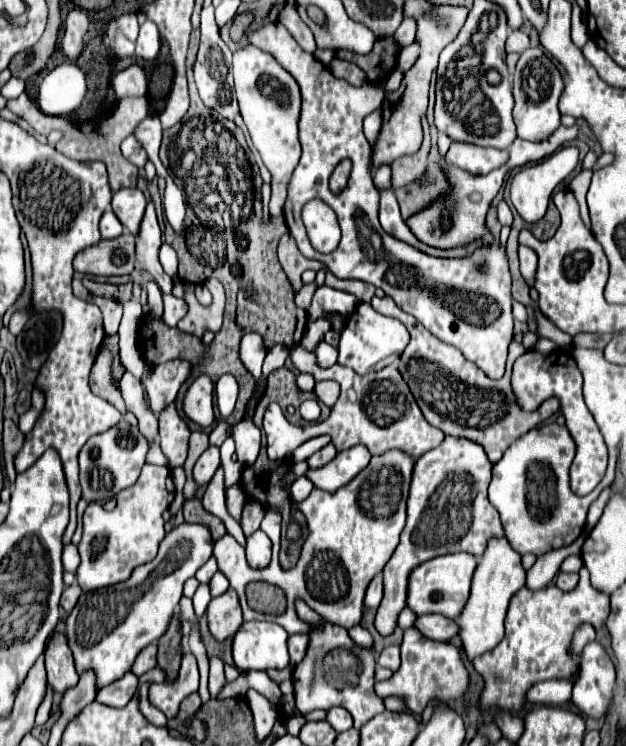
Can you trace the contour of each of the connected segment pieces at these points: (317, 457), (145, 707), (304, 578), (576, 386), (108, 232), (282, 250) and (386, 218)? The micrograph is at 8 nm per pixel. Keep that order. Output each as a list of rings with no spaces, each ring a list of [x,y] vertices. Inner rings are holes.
[[[329,443],[325,449],[313,453],[313,455],[307,459],[307,461],[309,461],[309,469],[319,469],[319,467],[327,465],[329,461],[335,459],[335,455],[337,455],[337,449],[335,449],[335,445]]]
[[[145,683],[145,685],[139,687],[139,695],[141,695],[141,713],[143,713],[153,725],[165,727],[165,725],[167,725],[167,717],[165,717],[161,711],[157,711],[153,705],[149,705],[149,701],[147,701],[147,687],[149,687],[149,683]]]
[[[385,453],[385,457],[373,457],[371,463],[359,473],[353,481],[339,487],[335,493],[313,489],[311,495],[293,507],[301,509],[307,517],[309,535],[303,543],[301,557],[297,565],[289,571],[283,571],[277,559],[279,553],[279,529],[281,515],[271,509],[265,513],[263,531],[273,541],[273,559],[263,569],[253,569],[247,563],[245,549],[231,535],[223,535],[213,549],[219,571],[229,579],[231,587],[237,591],[243,619],[245,621],[273,621],[285,627],[287,633],[309,633],[309,625],[299,619],[295,611],[295,601],[303,599],[313,611],[317,611],[325,623],[351,629],[363,619],[363,599],[369,581],[383,571],[385,563],[393,555],[399,535],[405,527],[405,501],[409,493],[409,481],[413,471],[411,457],[405,453]],[[251,579],[265,579],[273,585],[279,585],[287,595],[287,611],[283,615],[263,615],[255,613],[245,603],[245,585]]]
[[[555,349],[551,355],[541,355],[535,351],[527,351],[523,357],[519,357],[513,365],[513,391],[521,407],[525,409],[535,409],[539,401],[545,401],[549,397],[559,397],[561,401],[561,411],[567,419],[567,429],[577,445],[577,455],[571,465],[571,489],[577,495],[587,495],[595,489],[595,485],[601,481],[605,467],[607,467],[607,445],[603,441],[603,435],[587,409],[583,401],[583,377],[581,371],[577,369],[577,363],[573,355],[565,349]]]
[[[107,209],[101,217],[101,239],[113,239],[123,233],[123,225],[117,221],[115,213]]]
[[[287,235],[281,237],[281,241],[279,241],[279,263],[281,263],[283,271],[287,273],[287,277],[289,277],[291,287],[293,287],[295,293],[300,291],[304,285],[299,284],[299,277],[301,277],[303,271],[305,271],[305,269],[315,269],[315,271],[319,269],[319,263],[305,259],[305,257],[299,253],[299,249],[297,249],[293,237],[287,237]]]
[[[381,191],[381,209],[379,209],[379,221],[381,221],[381,227],[397,237],[399,241],[405,241],[407,245],[413,245],[417,249],[421,249],[423,253],[431,253],[435,257],[439,257],[439,253],[455,253],[455,257],[463,257],[465,247],[455,247],[455,249],[437,249],[437,247],[429,247],[425,243],[421,243],[411,231],[409,227],[405,225],[401,213],[399,213],[399,203],[393,195],[393,191]]]

